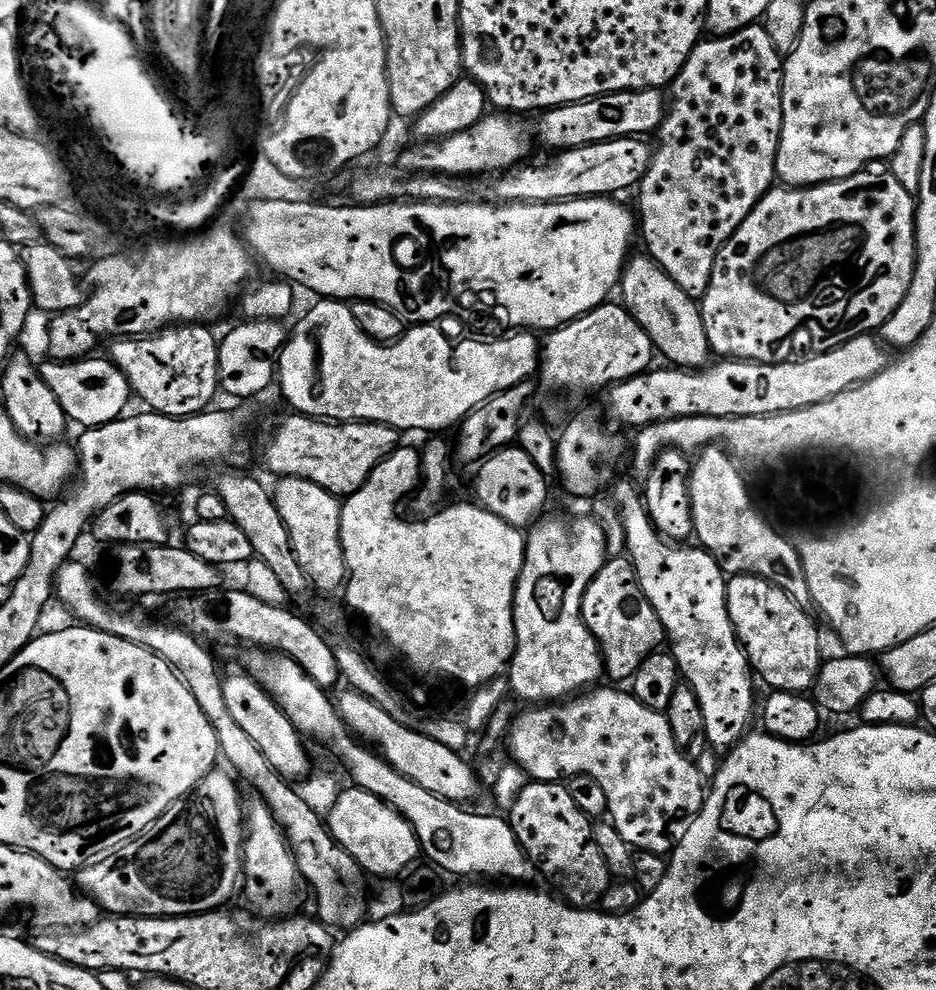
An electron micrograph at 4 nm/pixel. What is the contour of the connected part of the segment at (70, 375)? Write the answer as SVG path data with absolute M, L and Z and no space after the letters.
M96 358L47 362L48 364L44 365L41 363L38 368L41 379L50 388L54 398L58 398L64 415L73 425L81 424L79 427L84 430L106 426L121 419L129 411L128 399L133 399L134 396L126 374L121 368L116 367L111 359L92 359Z

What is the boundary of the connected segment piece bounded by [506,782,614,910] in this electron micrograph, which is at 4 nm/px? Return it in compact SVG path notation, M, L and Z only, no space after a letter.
M525 783L506 819L529 860L565 892L567 903L585 910L599 905L614 877L608 872L606 858L595 842L593 821L578 810L574 798L570 798L567 783Z

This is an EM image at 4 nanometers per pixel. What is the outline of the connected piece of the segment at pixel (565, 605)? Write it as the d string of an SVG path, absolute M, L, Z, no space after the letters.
M552 516L549 520L541 518L531 525L524 546L520 581L516 583L516 604L512 608L516 623L516 655L512 658L506 677L513 697L516 695L520 700L529 700L527 703L532 706L543 706L549 702L563 702L591 689L599 681L596 679L604 672L600 645L584 625L580 607L590 582L598 570L602 570L607 556L604 531L595 519L576 520L571 528L566 521Z

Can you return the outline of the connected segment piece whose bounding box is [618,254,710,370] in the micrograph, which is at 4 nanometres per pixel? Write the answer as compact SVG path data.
M647 254L641 256L633 255L629 259L623 276L620 277L618 285L619 295L624 295L622 299L623 307L628 309L633 319L640 324L642 330L652 339L655 351L660 356L664 355L669 365L681 370L699 370L709 363L710 349L706 338L706 326L702 322L700 305L695 300L691 300L672 279L658 267L655 260Z

